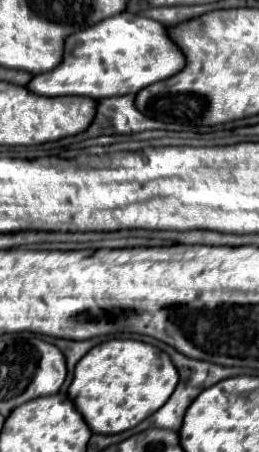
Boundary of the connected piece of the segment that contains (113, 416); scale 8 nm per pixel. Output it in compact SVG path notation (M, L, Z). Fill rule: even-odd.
M110 339L80 359L68 397L94 433L114 435L136 427L158 411L170 399L178 381L180 375L166 351L136 339Z

